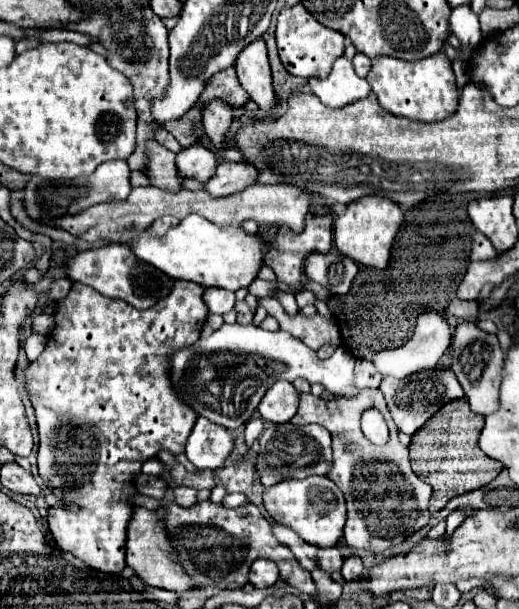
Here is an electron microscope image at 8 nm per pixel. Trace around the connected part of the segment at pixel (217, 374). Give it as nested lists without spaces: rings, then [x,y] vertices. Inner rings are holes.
[[[223,324],[213,334],[201,334],[195,344],[177,348],[169,356],[169,380],[179,400],[199,416],[235,430],[249,422],[261,398],[277,380],[293,382],[295,378],[305,378],[311,384],[323,384],[337,398],[355,398],[359,394],[355,386],[355,362],[355,356],[343,346],[329,360],[319,360],[315,350],[307,348],[289,332],[267,332],[255,324]]]

